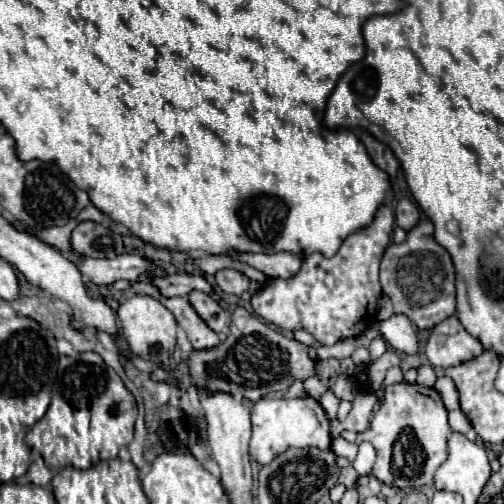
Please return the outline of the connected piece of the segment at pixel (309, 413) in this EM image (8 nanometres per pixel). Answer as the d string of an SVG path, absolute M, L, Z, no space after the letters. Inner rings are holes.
M313 397L297 399L261 399L253 407L253 435L249 443L249 453L261 465L271 463L281 451L289 447L317 447L321 451L331 451L331 427L325 411ZM263 401L263 403L261 403Z

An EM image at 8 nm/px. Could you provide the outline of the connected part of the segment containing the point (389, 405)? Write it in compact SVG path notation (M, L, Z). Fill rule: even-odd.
M395 383L385 389L369 429L365 429L359 437L361 441L369 441L377 451L373 475L389 487L409 491L433 483L433 473L447 459L449 435L451 427L447 423L447 409L435 389Z

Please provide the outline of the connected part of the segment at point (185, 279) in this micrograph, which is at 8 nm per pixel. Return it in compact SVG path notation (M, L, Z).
M165 275L165 279L151 279L151 283L159 289L159 293L163 297L179 297L179 295L187 295L193 289L205 291L211 295L211 285L205 281L205 277L201 275Z

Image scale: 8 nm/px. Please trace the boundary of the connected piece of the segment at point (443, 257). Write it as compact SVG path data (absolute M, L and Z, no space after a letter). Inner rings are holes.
M421 219L413 231L407 231L407 239L403 243L391 243L385 249L381 259L381 285L383 293L391 297L395 313L409 317L419 329L433 329L437 323L445 321L455 313L455 273L449 253L435 243L433 239L433 223L429 219Z

